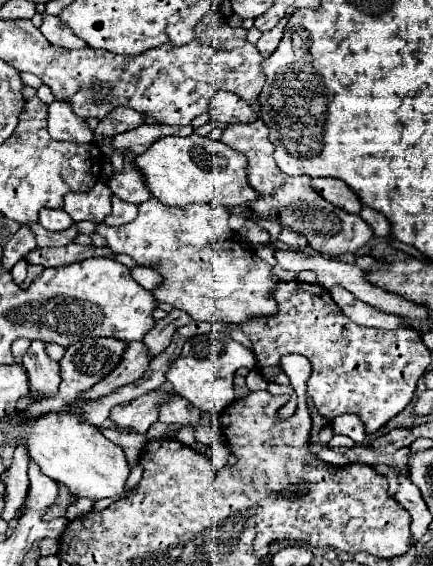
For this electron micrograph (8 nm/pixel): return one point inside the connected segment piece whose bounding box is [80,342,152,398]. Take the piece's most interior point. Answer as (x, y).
(135, 360)

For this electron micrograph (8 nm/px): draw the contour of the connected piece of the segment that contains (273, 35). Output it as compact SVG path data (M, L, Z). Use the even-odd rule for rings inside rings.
M286 18L280 20L270 32L262 34L262 38L256 42L256 48L260 50L262 58L268 58L268 56L278 48L278 44L280 44L280 40L282 40L282 36L284 36L284 26L286 26L286 24L288 24Z

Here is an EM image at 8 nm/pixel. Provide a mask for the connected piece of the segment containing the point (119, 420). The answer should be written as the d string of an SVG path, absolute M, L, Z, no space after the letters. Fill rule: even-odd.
M154 390L146 396L134 398L126 404L118 404L110 410L110 418L122 430L146 434L150 424L158 420L158 404L164 400L164 392Z

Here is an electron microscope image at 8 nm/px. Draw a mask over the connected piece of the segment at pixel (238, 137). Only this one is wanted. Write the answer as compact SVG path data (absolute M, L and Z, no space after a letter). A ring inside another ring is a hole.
M262 120L250 124L230 124L222 134L222 142L246 154L248 158L248 182L260 192L260 198L252 202L250 208L264 218L274 218L282 226L290 226L292 230L304 234L308 238L308 244L316 252L334 256L356 252L374 236L370 224L358 214L342 212L342 208L334 208L330 202L322 200L322 196L312 190L308 176L286 176L284 172L280 172L276 160L272 158L274 144L268 140L268 128L262 124Z

